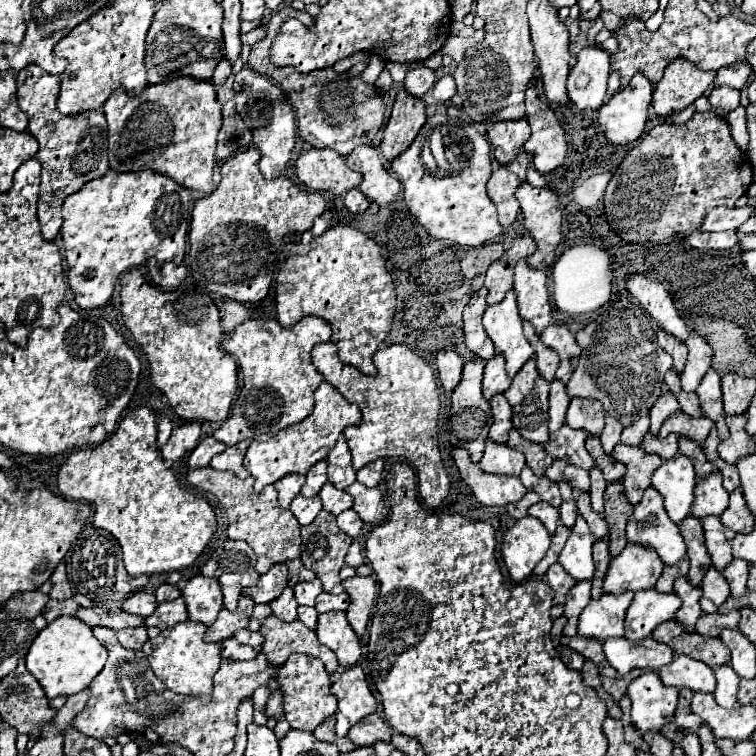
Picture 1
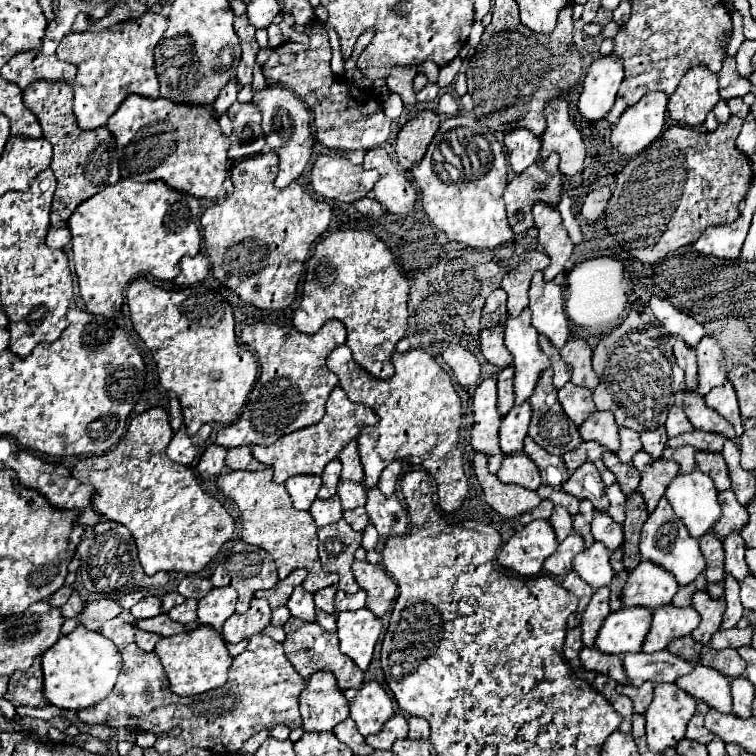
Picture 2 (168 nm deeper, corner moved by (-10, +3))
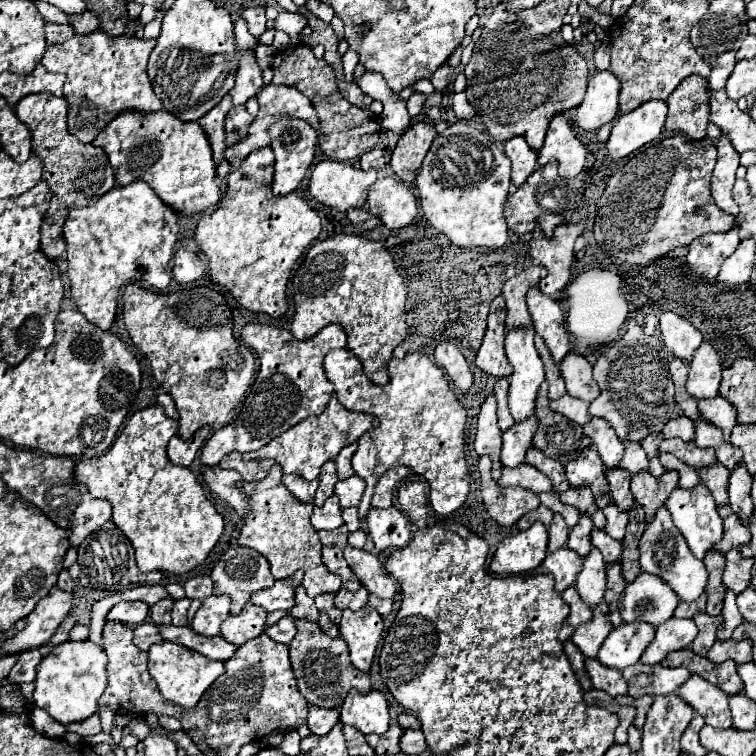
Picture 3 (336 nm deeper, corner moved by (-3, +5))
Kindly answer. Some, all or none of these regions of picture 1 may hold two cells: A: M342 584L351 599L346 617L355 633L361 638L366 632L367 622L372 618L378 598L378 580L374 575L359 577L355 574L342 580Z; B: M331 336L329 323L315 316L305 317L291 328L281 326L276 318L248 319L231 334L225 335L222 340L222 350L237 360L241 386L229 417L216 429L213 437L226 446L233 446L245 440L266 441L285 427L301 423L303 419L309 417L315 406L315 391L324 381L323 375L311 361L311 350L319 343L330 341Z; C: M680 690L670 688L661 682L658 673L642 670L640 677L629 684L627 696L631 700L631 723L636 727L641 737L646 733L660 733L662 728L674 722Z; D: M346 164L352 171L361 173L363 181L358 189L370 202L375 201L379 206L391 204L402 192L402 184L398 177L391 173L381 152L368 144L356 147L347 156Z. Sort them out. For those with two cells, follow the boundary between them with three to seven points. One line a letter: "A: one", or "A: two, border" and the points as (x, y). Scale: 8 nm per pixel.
A: one
B: one
C: one
D: one

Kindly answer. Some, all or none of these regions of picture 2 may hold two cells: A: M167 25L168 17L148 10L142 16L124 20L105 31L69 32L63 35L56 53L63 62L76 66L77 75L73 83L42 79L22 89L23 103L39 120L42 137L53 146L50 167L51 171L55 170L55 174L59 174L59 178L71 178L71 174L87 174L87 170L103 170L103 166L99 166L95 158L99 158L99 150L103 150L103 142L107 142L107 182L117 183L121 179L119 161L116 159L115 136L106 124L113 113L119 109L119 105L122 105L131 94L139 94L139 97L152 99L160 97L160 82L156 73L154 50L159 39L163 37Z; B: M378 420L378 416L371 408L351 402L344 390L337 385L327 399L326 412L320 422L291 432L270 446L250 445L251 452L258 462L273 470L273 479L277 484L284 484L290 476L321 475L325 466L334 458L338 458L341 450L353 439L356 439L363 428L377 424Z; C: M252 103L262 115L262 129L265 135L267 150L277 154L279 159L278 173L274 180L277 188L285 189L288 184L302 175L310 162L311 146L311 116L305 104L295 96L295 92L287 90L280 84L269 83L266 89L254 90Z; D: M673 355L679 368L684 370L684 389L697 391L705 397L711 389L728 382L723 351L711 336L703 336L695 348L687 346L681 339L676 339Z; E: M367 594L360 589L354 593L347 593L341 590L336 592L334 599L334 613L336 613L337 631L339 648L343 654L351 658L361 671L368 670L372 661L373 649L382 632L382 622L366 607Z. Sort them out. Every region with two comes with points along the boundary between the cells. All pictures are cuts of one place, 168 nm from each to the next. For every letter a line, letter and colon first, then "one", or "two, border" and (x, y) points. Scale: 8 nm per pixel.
A: two, border (72, 84), (71, 109), (78, 125), (82, 129), (97, 128), (100, 125), (105, 126)
B: one
C: one
D: two, border (695, 348), (697, 369), (697, 390)
E: two, border (365, 607), (342, 610), (336, 613)

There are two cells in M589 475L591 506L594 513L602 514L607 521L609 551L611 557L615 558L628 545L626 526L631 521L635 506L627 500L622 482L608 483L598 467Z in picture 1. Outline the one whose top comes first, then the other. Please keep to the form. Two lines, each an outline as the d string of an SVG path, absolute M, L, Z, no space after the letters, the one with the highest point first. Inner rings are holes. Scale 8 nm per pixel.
M595 467L592 472L589 472L590 475L590 490L588 494L591 500L591 506L594 513L604 513L604 494L608 481L605 480L603 472L598 467Z
M622 482L608 483L604 494L602 516L609 527L608 544L612 558L621 554L628 545L626 526L631 521L635 506L627 500Z

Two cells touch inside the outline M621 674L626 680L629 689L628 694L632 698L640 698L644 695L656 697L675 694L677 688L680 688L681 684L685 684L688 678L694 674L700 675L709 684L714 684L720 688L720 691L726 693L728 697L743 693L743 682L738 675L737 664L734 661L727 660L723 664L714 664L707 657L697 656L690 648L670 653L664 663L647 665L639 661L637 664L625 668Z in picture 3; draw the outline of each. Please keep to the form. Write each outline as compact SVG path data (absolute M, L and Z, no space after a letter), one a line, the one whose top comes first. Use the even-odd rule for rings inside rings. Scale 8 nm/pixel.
M690 648L670 653L664 662L670 668L683 666L691 675L700 675L709 684L714 684L728 697L743 693L743 682L737 671L737 664L727 660L723 664L714 664L707 657L697 656Z
M644 663L634 664L621 671L628 685L628 694L632 698L650 695L669 696L675 694L681 684L685 684L691 674L683 666L670 668L664 663L647 665Z

